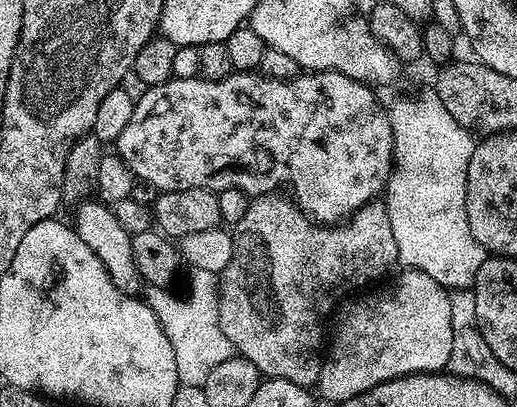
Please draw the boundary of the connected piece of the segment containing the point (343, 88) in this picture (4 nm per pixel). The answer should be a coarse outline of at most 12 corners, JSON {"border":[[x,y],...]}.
{"border":[[360,80],[152,84],[117,154],[159,192],[288,184],[335,226],[397,160]]}

